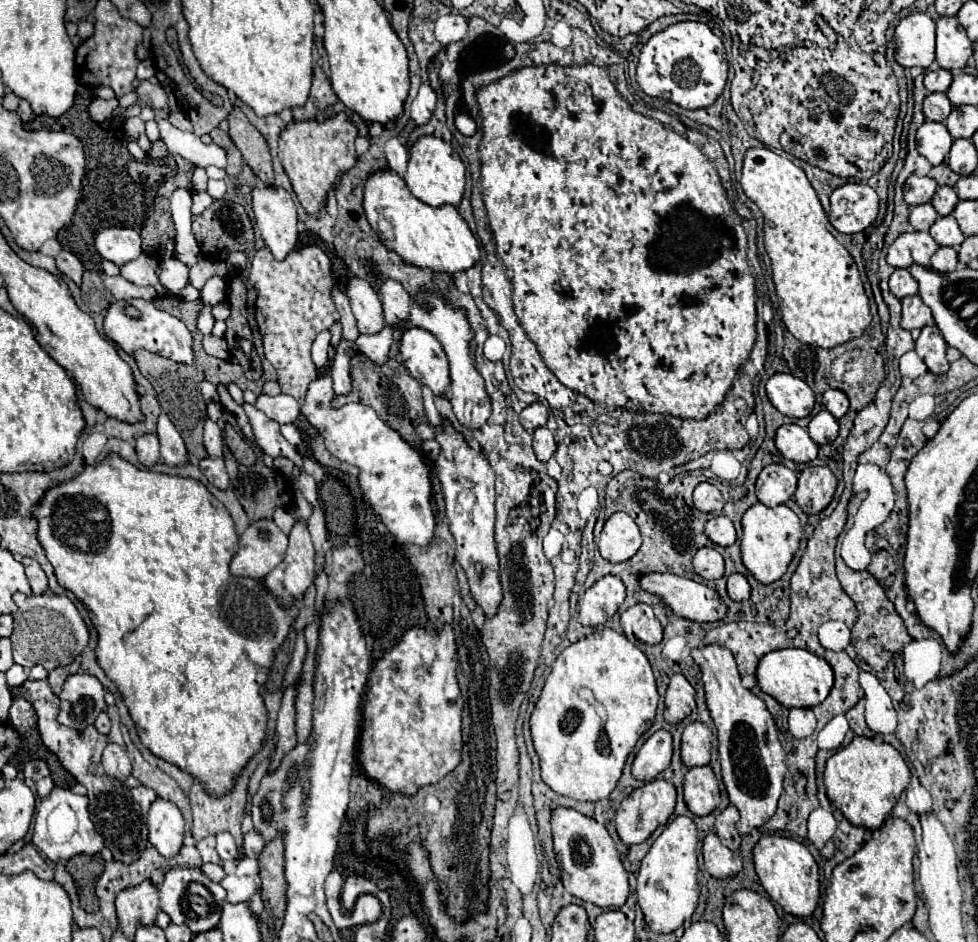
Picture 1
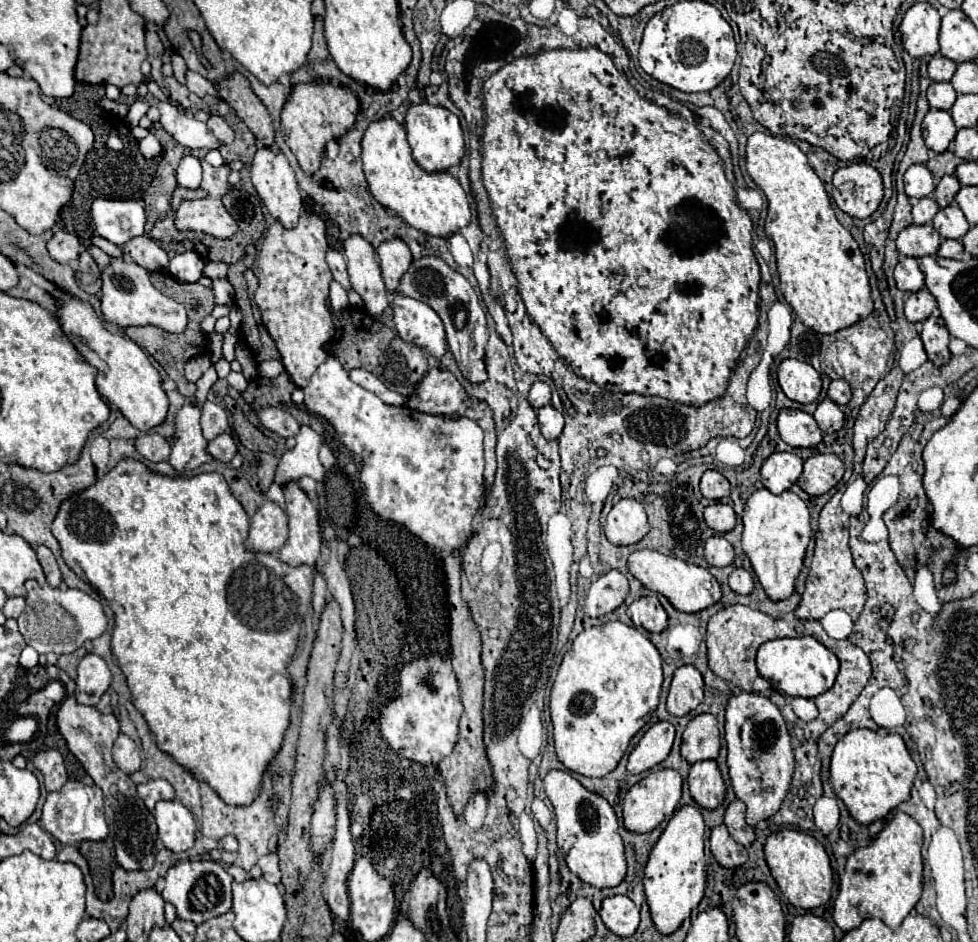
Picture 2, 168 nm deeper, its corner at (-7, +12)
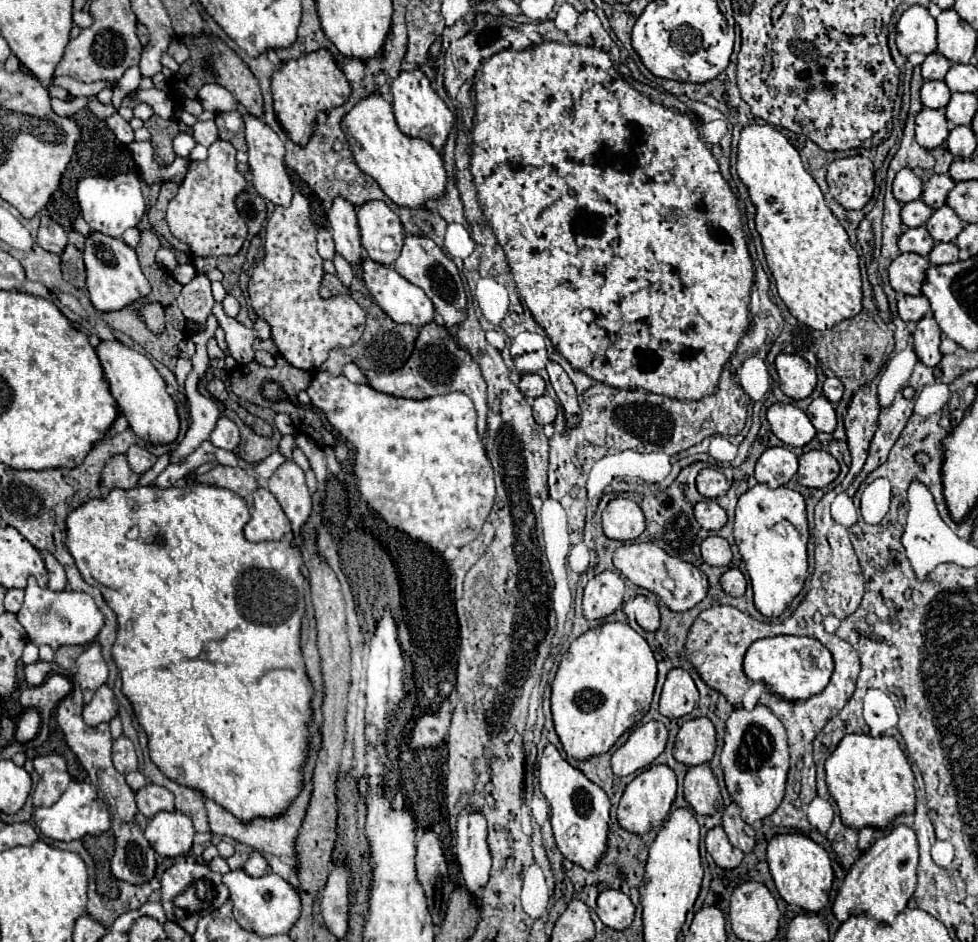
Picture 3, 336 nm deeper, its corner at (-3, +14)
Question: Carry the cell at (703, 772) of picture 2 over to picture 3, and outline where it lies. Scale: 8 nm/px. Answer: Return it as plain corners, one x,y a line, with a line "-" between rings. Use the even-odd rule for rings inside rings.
708,764
688,768
684,778
684,798
696,814
714,816
722,808
722,796
718,780

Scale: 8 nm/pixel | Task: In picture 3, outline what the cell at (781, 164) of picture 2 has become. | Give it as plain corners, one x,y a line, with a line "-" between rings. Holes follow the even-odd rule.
748,124
740,132
736,172
756,206
756,230
762,238
766,264
790,314
814,330
826,330
856,316
862,310
858,254
826,206
816,180
804,170
794,146
768,124

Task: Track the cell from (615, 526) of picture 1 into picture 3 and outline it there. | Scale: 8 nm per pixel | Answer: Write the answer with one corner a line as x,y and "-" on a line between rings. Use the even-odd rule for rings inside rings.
618,496
602,512
602,528
612,540
636,540
644,532
644,514
636,502

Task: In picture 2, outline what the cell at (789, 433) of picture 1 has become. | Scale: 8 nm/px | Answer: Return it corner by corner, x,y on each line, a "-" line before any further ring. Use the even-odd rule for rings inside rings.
780,410
778,434
786,444
794,448
814,448
822,442
822,432
816,420
802,410

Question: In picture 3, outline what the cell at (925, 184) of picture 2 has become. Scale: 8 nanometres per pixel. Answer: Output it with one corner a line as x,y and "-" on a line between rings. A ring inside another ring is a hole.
910,168
900,170
894,178
894,198
906,204
918,200
920,194
922,194
922,180

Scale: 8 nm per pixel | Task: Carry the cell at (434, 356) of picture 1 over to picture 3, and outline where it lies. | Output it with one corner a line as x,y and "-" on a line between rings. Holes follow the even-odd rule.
364,258
360,264
360,272
362,272
362,282
368,288
370,296
378,302
378,306
394,320
394,322
410,322
414,326
424,326
426,322
434,320
434,304
432,300
424,294
422,288
414,286
412,282
408,282
406,278
402,278
398,272
394,272
394,268
382,266
370,258

